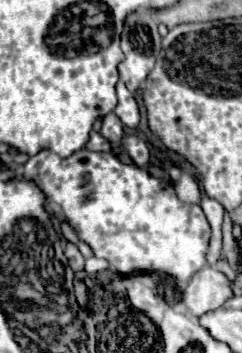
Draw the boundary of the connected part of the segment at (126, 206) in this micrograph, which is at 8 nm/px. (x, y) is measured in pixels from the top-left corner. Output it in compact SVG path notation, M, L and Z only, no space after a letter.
M82 148L70 158L60 158L50 150L42 150L24 164L24 178L32 180L44 192L46 212L68 222L76 236L94 250L94 256L108 260L120 274L164 272L176 280L190 280L206 266L210 224L202 208L182 202L170 184L148 176L146 170L134 164L128 166L120 162L112 152L90 152Z

